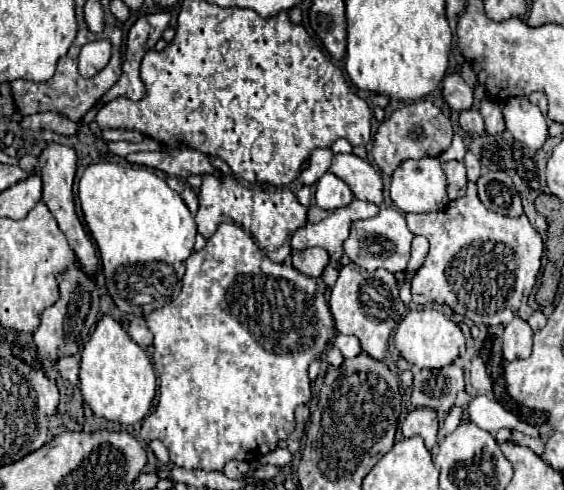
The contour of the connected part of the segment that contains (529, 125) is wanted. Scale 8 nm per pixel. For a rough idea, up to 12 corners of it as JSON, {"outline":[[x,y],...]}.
{"outline":[[527,98],[501,104],[511,136],[531,150],[547,138],[547,118]]}

